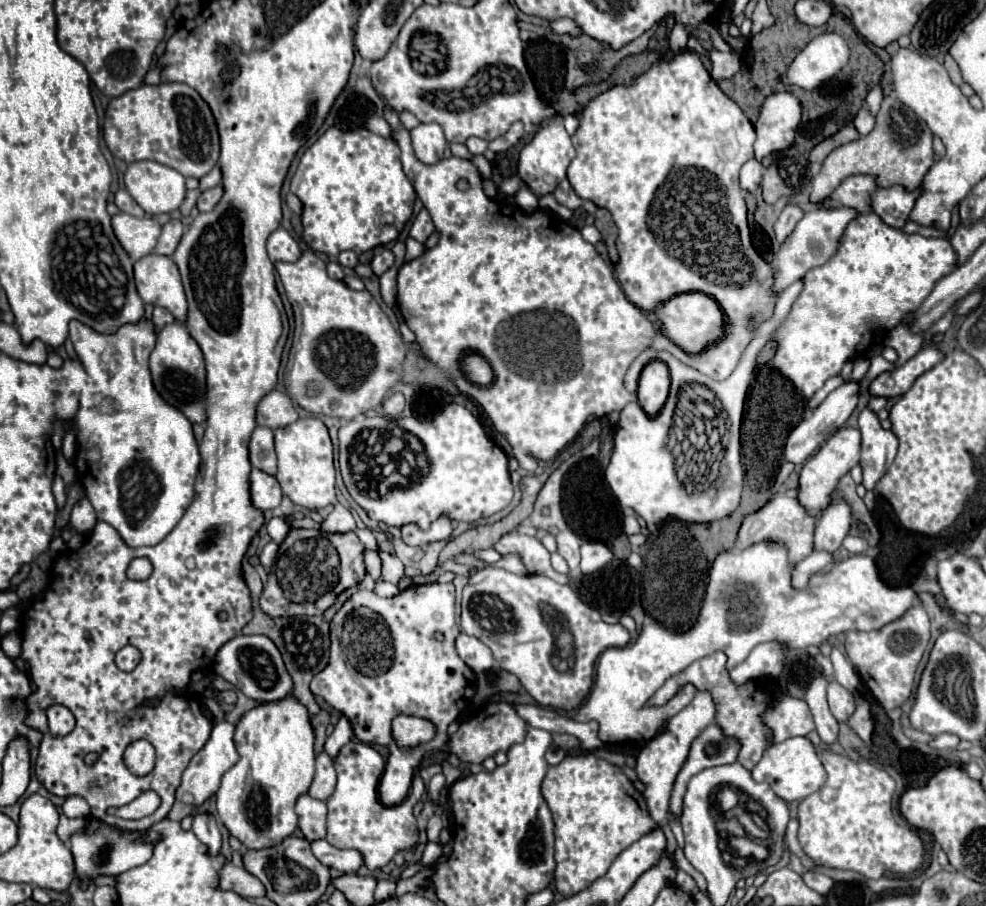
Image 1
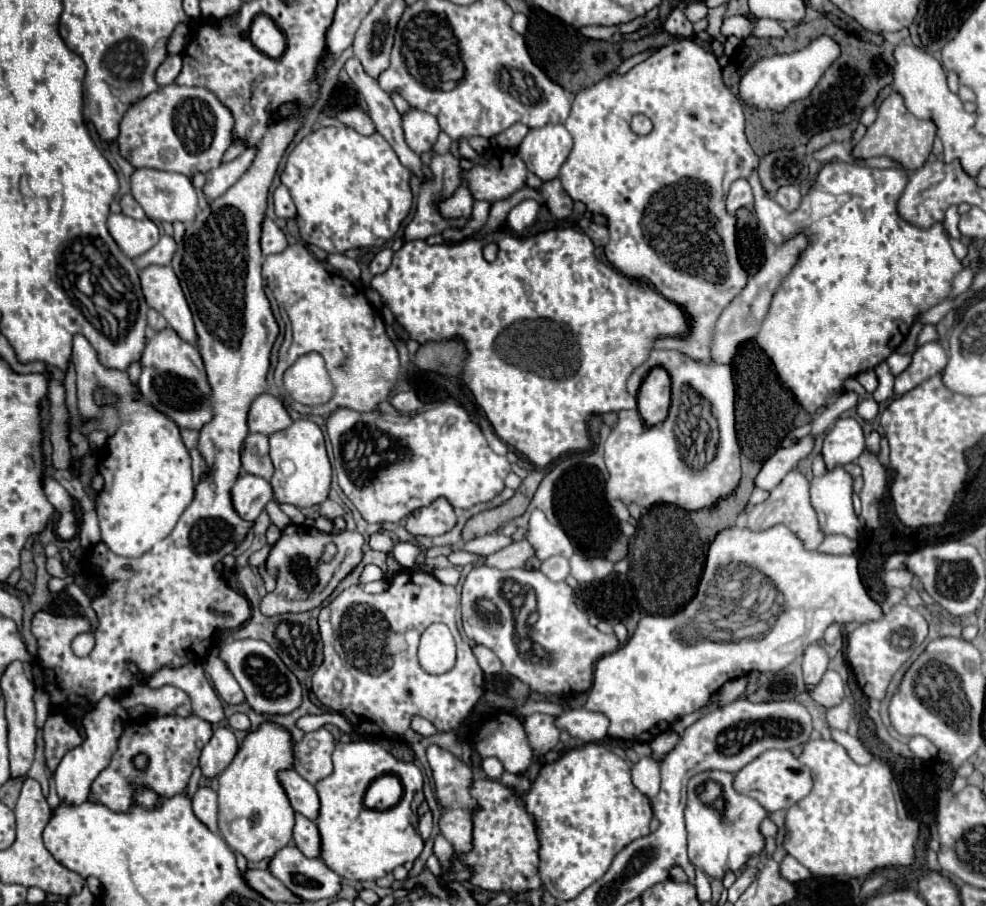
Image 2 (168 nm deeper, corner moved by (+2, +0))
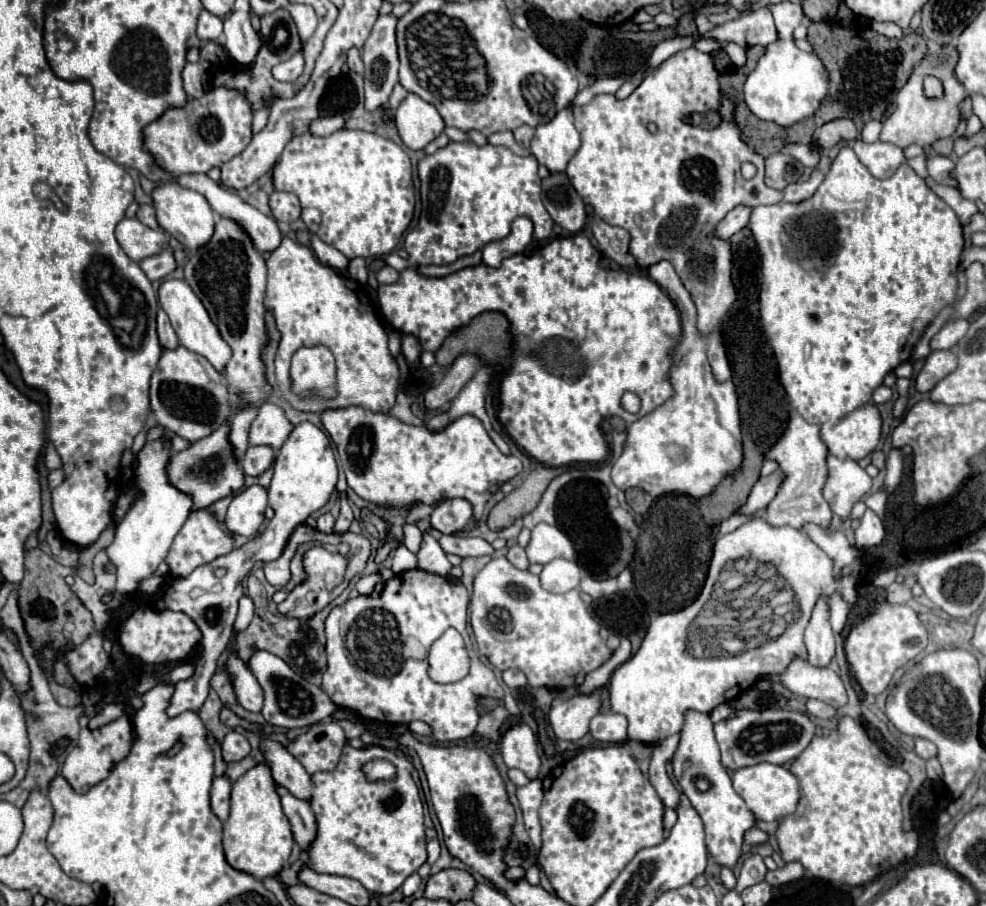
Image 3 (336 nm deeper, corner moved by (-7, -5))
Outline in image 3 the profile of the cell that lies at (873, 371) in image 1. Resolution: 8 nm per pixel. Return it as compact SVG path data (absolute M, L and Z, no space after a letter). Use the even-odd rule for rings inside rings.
M828 455L828 479L824 483L822 495L834 515L838 515L842 521L850 519L854 503L860 501L870 487L872 479L856 461L842 461L834 455Z

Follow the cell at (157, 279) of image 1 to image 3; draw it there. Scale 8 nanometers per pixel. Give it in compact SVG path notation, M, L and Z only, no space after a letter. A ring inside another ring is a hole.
M166 279L166 281L162 281L162 285L158 289L158 301L160 301L160 307L166 311L166 315L170 317L170 323L180 339L180 345L184 345L188 351L194 351L194 353L206 357L214 365L214 369L218 373L222 373L224 365L230 359L230 347L218 335L218 329L210 321L208 311L202 307L202 301L194 295L190 285L184 279Z

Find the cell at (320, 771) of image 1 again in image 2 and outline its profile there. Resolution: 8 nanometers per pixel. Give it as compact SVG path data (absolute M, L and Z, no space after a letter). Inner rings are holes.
M325 728L305 734L299 742L293 744L295 762L293 768L311 784L329 776L333 772L331 754L333 754L333 734Z

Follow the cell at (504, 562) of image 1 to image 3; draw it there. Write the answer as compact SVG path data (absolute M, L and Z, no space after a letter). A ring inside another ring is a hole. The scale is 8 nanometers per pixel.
M512 545L510 549L508 549L508 555L506 555L506 559L516 567L516 569L528 569L528 557L526 557L526 551L522 549L522 547L518 547L518 545Z

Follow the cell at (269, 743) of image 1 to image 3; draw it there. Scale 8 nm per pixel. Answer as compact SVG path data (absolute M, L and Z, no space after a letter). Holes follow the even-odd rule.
M266 761L248 769L232 785L230 817L224 823L224 853L226 861L238 869L254 875L256 879L274 877L288 861L294 845L292 827L282 811L282 799L276 791L276 781Z

